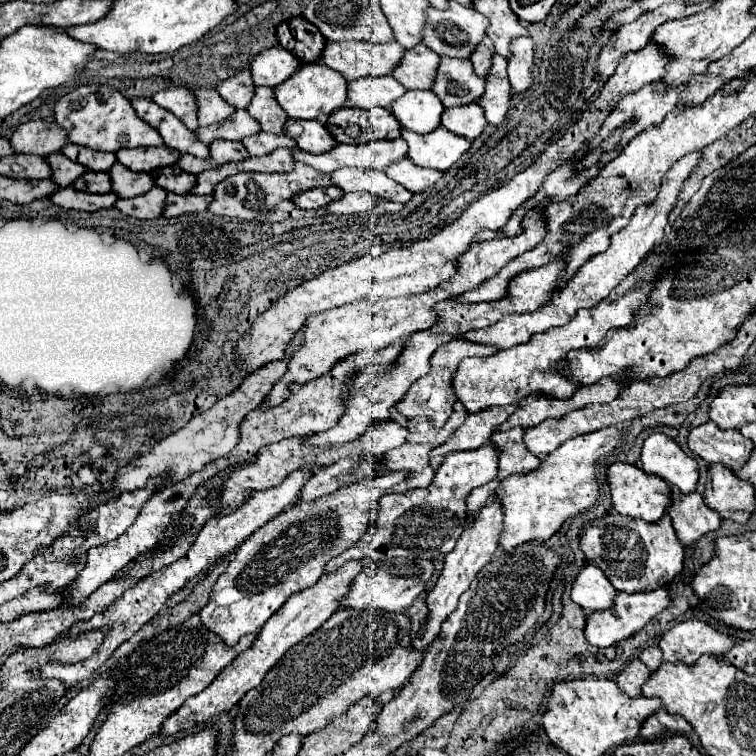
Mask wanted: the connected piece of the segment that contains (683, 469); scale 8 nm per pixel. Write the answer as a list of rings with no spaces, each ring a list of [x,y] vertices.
[[[654,432],[644,440],[640,454],[642,470],[664,478],[670,486],[678,486],[682,494],[696,490],[698,482],[698,462],[688,456],[672,438]]]

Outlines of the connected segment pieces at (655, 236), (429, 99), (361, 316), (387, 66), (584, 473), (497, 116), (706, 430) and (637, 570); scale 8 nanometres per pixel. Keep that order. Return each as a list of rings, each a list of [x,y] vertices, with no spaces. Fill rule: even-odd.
[[[692,152],[684,158],[680,158],[668,172],[666,176],[662,178],[660,182],[660,190],[658,190],[658,196],[654,198],[654,202],[646,204],[646,206],[640,206],[638,210],[634,210],[632,214],[632,220],[626,228],[622,228],[618,234],[612,234],[610,238],[610,246],[606,252],[602,254],[596,254],[594,258],[590,258],[584,266],[578,268],[578,272],[574,274],[574,278],[568,280],[568,284],[550,300],[546,302],[546,306],[540,306],[538,310],[534,312],[526,312],[526,314],[510,314],[506,318],[502,318],[500,322],[488,326],[488,328],[482,328],[482,330],[472,330],[472,332],[466,332],[462,334],[460,338],[466,338],[470,342],[478,342],[478,344],[488,344],[488,346],[494,346],[498,350],[502,348],[512,348],[512,346],[518,346],[518,344],[524,344],[528,342],[534,334],[538,332],[546,332],[550,328],[556,328],[556,326],[562,326],[566,322],[572,320],[572,316],[582,310],[582,308],[592,308],[596,306],[600,300],[604,300],[638,264],[640,260],[654,248],[662,242],[662,236],[664,236],[664,226],[668,224],[668,214],[670,210],[674,208],[676,204],[676,198],[682,190],[682,184],[684,180],[690,176],[690,172],[698,166],[698,160],[700,160],[700,152]]]
[[[408,90],[390,110],[404,128],[416,134],[428,134],[440,126],[444,106],[430,90]]]
[[[440,288],[428,290],[424,294],[410,294],[402,298],[390,298],[382,302],[352,302],[348,306],[340,306],[334,310],[326,310],[320,314],[310,316],[304,326],[304,342],[300,348],[292,354],[288,362],[288,370],[284,378],[272,386],[270,394],[264,398],[266,408],[274,408],[282,404],[288,398],[290,384],[304,384],[310,382],[322,374],[326,374],[338,360],[360,352],[360,350],[382,350],[394,342],[404,340],[408,334],[416,330],[426,330],[426,326],[432,326],[436,322],[436,316],[430,312],[434,302],[450,298],[450,294],[438,294]]]
[[[396,40],[390,42],[326,42],[320,62],[346,80],[360,76],[386,76],[398,66],[404,48]]]
[[[602,428],[568,440],[546,456],[536,470],[506,478],[496,490],[496,498],[504,512],[504,528],[498,542],[500,548],[504,552],[512,552],[516,546],[526,542],[546,542],[568,518],[588,510],[598,500],[594,462],[600,456],[620,450],[620,430]]]
[[[494,54],[490,74],[486,76],[486,90],[478,104],[484,108],[486,120],[494,126],[502,124],[510,102],[510,82],[506,76],[506,58]]]
[[[706,422],[702,426],[696,426],[690,432],[688,448],[696,456],[700,456],[706,464],[722,464],[722,466],[728,466],[730,470],[740,470],[748,462],[754,444],[748,438],[744,438],[738,430],[720,430],[714,422]]]
[[[608,510],[606,516],[586,522],[578,538],[580,550],[584,552],[586,560],[596,564],[618,592],[636,594],[662,588],[682,570],[684,564],[684,546],[678,542],[668,514],[664,514],[658,522],[648,524],[644,520],[634,520],[614,510]]]

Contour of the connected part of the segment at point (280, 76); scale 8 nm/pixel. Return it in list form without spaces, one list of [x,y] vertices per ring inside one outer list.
[[[274,46],[274,48],[262,50],[260,54],[254,56],[254,60],[250,64],[250,72],[252,72],[256,86],[272,88],[272,86],[278,86],[280,82],[284,82],[286,78],[290,78],[290,74],[294,74],[298,66],[300,66],[298,58],[294,58],[282,46]]]

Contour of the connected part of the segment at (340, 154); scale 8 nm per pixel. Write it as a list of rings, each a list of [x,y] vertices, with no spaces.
[[[378,140],[366,144],[336,144],[326,154],[310,154],[304,150],[294,150],[294,160],[300,160],[320,172],[332,172],[344,166],[356,166],[364,170],[384,170],[394,160],[406,156],[406,142],[396,140]]]

